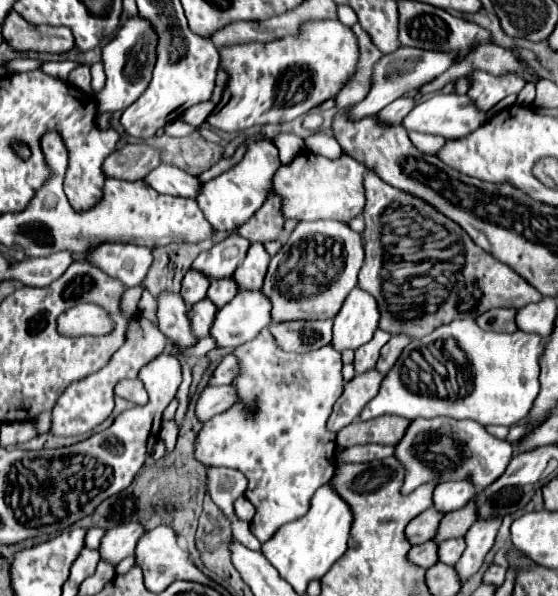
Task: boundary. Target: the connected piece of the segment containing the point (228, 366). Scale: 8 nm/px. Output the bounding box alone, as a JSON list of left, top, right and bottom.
[211,355,239,385]

